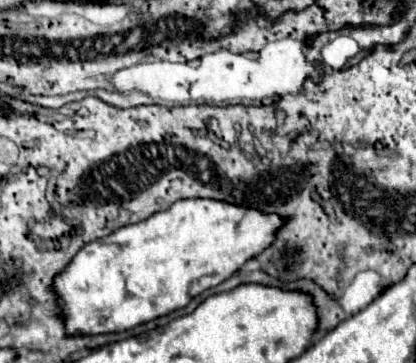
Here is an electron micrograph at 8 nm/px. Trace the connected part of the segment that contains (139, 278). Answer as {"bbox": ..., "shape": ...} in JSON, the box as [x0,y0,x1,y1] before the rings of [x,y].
{"bbox":[57,198,287,334],"shape":[[[213,198],[177,200],[171,208],[149,216],[143,222],[121,226],[113,234],[89,242],[57,276],[57,294],[65,304],[65,326],[69,334],[107,334],[123,332],[137,324],[165,316],[189,304],[191,298],[231,278],[247,260],[259,256],[275,242],[277,230],[287,220],[279,214],[267,214],[257,208],[237,206]]]}

